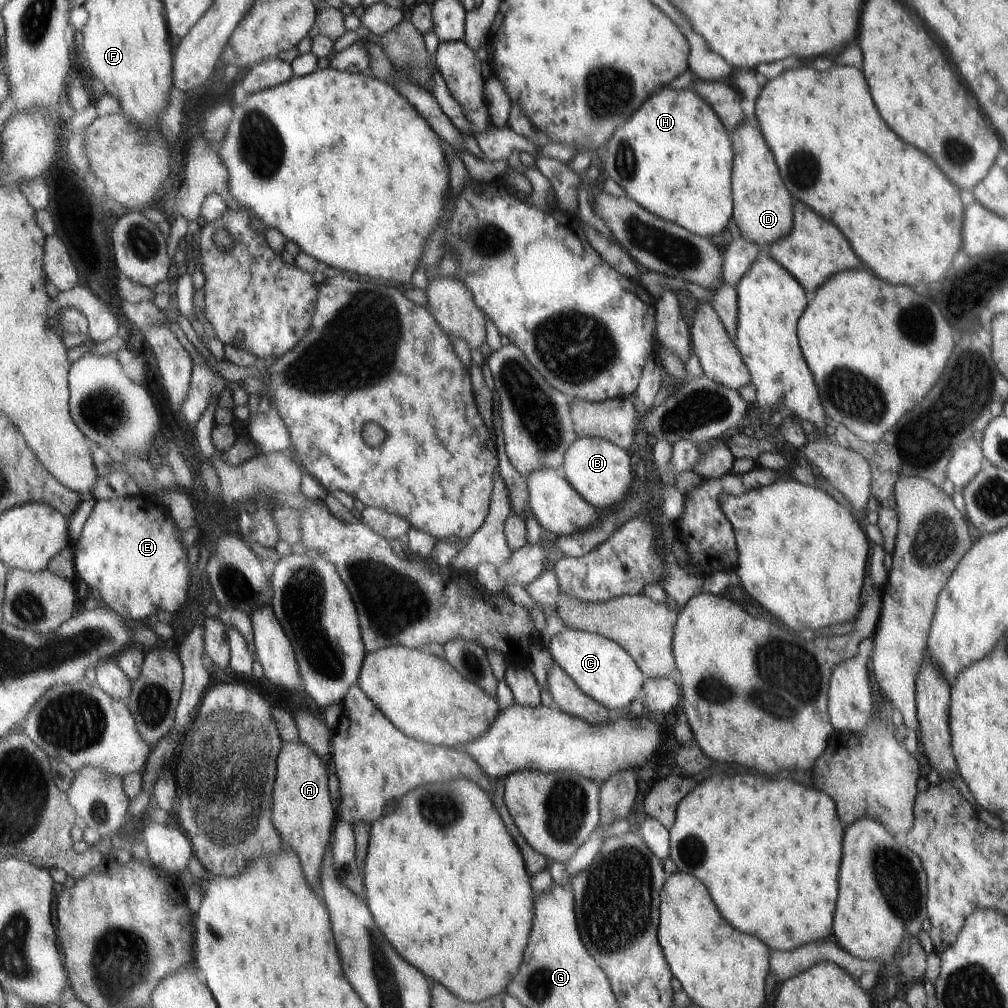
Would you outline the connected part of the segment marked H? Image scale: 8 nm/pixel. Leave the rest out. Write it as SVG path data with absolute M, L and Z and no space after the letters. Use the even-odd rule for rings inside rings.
M668 86L668 88L662 90L660 94L652 96L652 98L644 104L644 108L640 108L640 112L636 112L636 116L632 116L630 122L628 122L624 128L620 128L620 130L616 132L614 138L612 138L609 143L609 149L602 154L609 176L627 191L628 196L632 197L641 205L644 205L644 208L663 217L664 220L681 224L688 230L695 232L698 236L716 236L716 234L720 234L720 232L728 226L728 222L730 222L730 218L732 218L732 197L734 196L732 190L730 190L730 168L734 168L735 164L734 146L730 146L730 138L728 138L728 134L726 134L726 130L724 130L720 118L718 118L716 113L712 112L712 108L696 94L696 90L693 87L686 90L674 90L674 88Z

